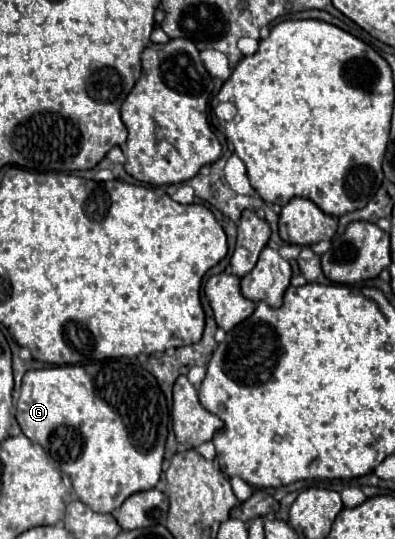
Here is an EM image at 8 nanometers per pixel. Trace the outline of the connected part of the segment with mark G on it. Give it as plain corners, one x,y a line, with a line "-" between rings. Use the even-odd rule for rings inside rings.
127,359
47,367
25,373
16,419
23,434
33,443
39,443
51,457
49,461
69,475
79,501
83,501
89,509
95,509
95,513
113,515
115,509
119,509
119,505
131,497
131,493
153,489
161,477
169,425
165,395
149,371
145,371
141,365
129,363

